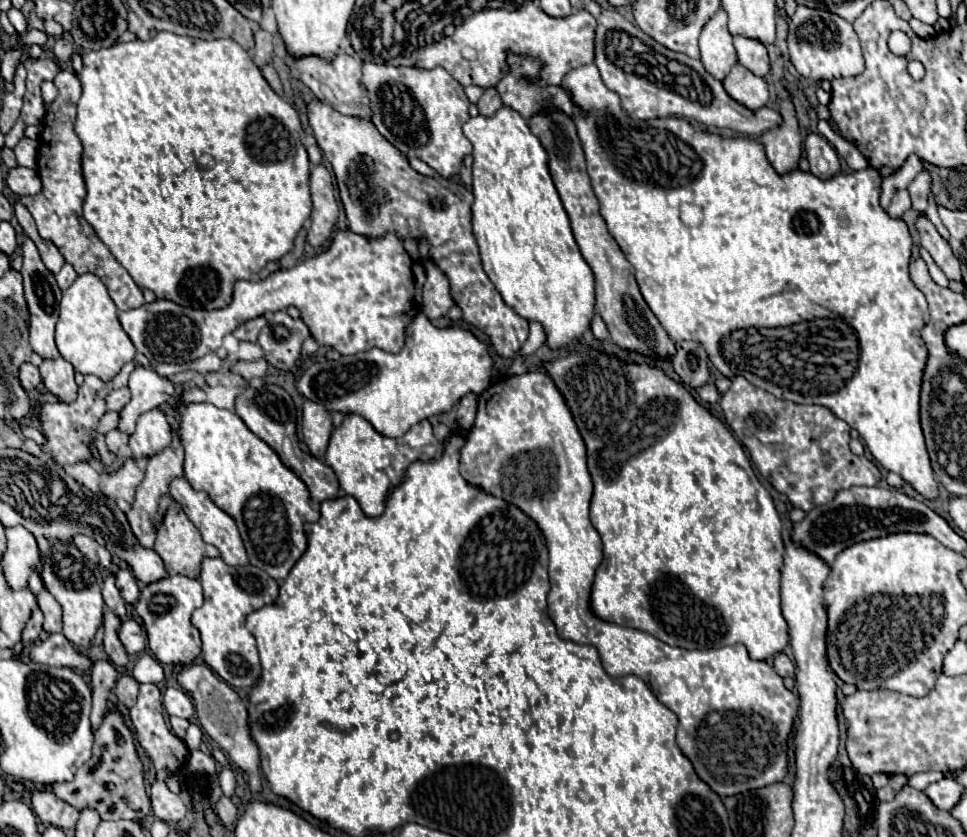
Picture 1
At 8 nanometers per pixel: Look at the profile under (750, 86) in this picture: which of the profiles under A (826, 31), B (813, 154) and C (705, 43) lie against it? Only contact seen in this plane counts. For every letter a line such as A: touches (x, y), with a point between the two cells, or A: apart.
A: apart
B: apart
C: touches (729, 72)

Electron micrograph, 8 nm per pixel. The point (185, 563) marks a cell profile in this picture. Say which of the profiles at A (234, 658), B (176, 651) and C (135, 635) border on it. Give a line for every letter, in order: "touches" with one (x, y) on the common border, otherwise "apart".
A: touches (202, 561)
B: touches (183, 574)
C: apart

